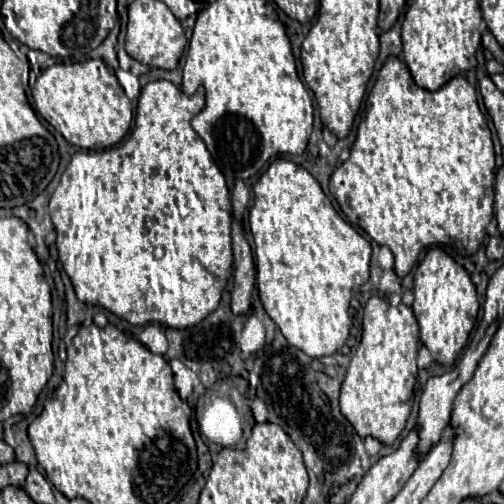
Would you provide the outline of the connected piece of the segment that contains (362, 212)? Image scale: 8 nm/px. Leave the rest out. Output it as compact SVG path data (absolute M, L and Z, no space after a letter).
M390 56L382 70L378 72L378 78L376 78L376 84L374 88L370 90L368 94L368 100L366 100L368 108L366 108L366 116L364 120L358 124L358 132L356 132L356 140L354 140L354 146L350 150L350 158L346 162L342 162L334 174L330 176L330 192L332 196L338 200L342 212L346 214L346 218L350 220L350 224L362 228L372 240L376 240L380 246L388 246L394 254L394 270L400 278L404 278L412 266L416 264L420 252L424 248L430 248L430 246L452 246L456 248L458 254L462 256L470 256L470 254L476 254L476 250L482 246L484 238L486 238L486 226L488 222L492 220L492 204L494 204L494 145L490 130L488 130L488 124L486 124L486 118L484 114L480 112L478 108L478 98L476 98L476 90L472 84L466 82L464 76L454 76L450 82L446 82L442 88L430 92L430 90L424 90L420 88L410 70L406 68L406 64L396 58L396 56Z

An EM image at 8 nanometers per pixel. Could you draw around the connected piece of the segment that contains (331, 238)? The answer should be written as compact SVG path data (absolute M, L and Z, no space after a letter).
M274 160L254 186L254 206L250 210L250 230L254 236L256 285L266 314L280 326L280 332L308 356L328 356L344 346L350 336L349 308L352 294L368 281L370 242L358 234L336 212L316 178L290 160Z

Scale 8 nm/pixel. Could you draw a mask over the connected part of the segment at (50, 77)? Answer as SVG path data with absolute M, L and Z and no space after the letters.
M104 60L54 64L46 68L32 88L32 98L38 114L78 148L102 150L114 146L126 136L132 124L131 101L118 84L114 70Z

